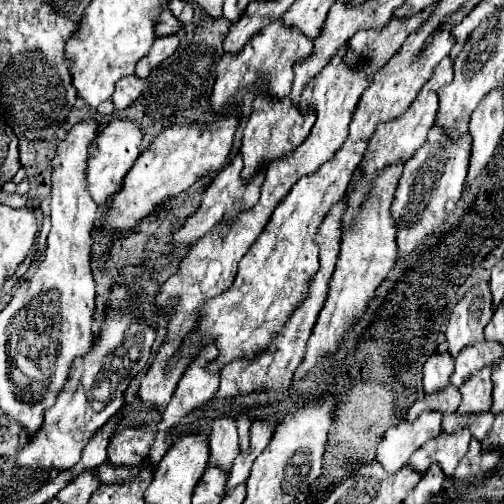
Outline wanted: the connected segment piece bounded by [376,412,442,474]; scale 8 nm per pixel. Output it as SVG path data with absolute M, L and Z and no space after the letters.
M422 412L414 422L402 420L396 426L390 426L378 444L376 460L384 466L388 474L400 470L408 458L424 442L436 438L442 432L442 414L440 412Z

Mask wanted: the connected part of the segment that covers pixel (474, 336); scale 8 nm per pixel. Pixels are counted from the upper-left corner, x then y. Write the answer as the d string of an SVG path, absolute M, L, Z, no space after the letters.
M486 282L476 284L454 306L448 318L446 340L450 344L450 354L456 358L464 346L484 342L484 328L490 318L492 318L490 288Z

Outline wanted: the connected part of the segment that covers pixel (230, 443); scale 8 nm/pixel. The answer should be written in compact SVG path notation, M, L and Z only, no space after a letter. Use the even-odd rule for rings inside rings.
M218 416L212 420L210 432L210 466L220 466L222 470L230 470L236 454L238 454L238 432L234 418Z

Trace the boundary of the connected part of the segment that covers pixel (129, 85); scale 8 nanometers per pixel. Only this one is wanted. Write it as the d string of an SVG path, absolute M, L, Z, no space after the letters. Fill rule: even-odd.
M136 76L120 78L120 82L116 82L114 94L112 94L114 108L116 108L116 110L124 110L124 108L128 108L128 106L140 96L142 84L144 84L144 82L142 82L140 78L136 78Z

